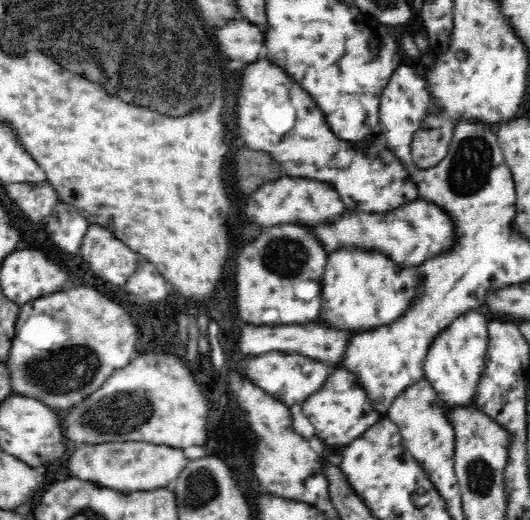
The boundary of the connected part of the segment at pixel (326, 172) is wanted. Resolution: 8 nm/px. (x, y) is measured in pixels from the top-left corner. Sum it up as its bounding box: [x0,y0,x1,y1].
[238,59,420,213]

